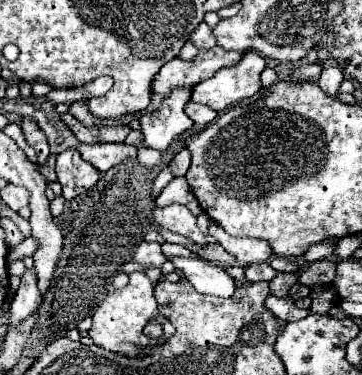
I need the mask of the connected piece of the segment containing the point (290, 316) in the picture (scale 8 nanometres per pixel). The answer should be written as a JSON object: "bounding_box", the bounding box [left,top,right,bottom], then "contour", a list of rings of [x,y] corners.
{"bounding_box":[265,296,309,322],"contour":[[[269,296],[265,300],[265,306],[281,320],[285,322],[293,322],[299,318],[305,318],[309,312],[303,308],[297,308],[297,304],[291,298],[277,298],[277,296]]]}

